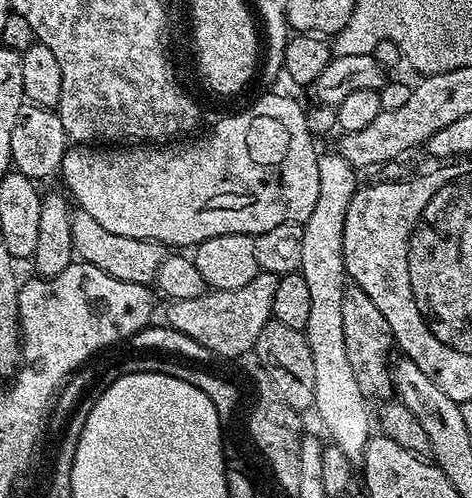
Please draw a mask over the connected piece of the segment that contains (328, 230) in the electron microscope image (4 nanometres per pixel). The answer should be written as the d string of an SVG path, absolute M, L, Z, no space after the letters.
M336 152L322 158L320 155L316 163L319 168L319 200L315 200L311 216L307 216L301 226L303 260L299 272L303 280L307 280L307 292L311 296L311 313L307 316L307 328L303 333L307 348L311 348L311 361L315 364L315 411L329 429L332 445L338 446L347 460L357 464L365 457L365 446L375 430L371 410L369 414L370 399L363 388L359 388L359 380L355 380L351 360L347 360L347 339L343 337L343 296L347 289L343 224L347 220L347 208L351 208L351 200L359 189L358 171Z

